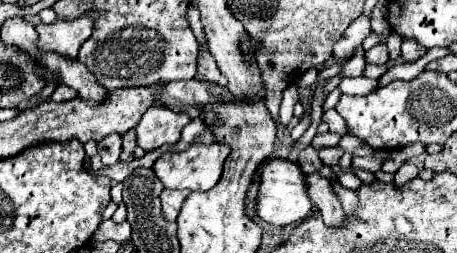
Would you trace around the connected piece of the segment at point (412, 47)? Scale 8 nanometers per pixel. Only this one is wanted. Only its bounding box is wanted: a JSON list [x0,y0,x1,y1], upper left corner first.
[402,40,426,62]

